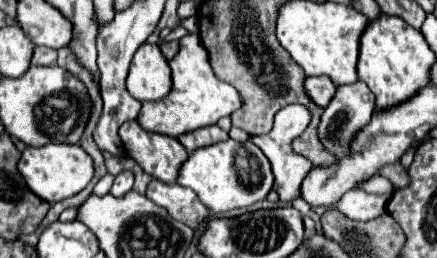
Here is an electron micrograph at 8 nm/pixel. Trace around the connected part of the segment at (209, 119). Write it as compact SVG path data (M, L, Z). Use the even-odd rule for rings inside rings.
M188 33L180 40L180 52L170 60L170 68L172 68L172 92L164 100L142 104L138 122L144 130L178 138L180 134L212 126L220 118L230 116L232 112L242 108L240 92L228 82L222 82L214 76L208 64L208 54L204 52L198 34Z

